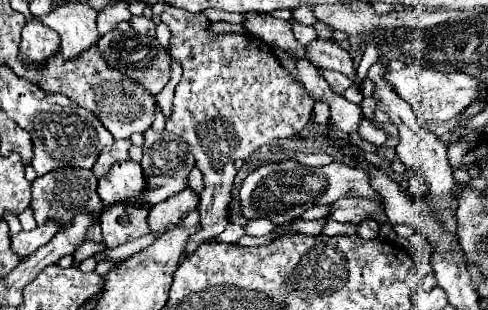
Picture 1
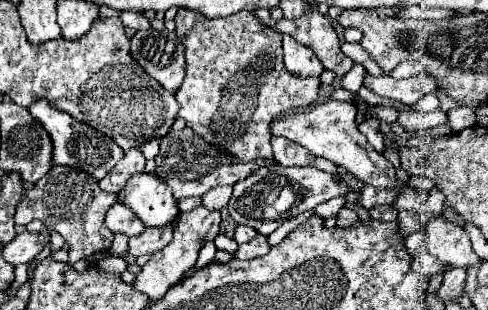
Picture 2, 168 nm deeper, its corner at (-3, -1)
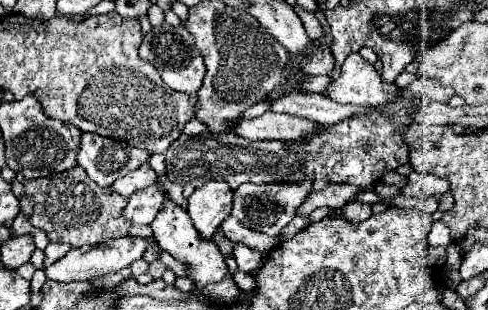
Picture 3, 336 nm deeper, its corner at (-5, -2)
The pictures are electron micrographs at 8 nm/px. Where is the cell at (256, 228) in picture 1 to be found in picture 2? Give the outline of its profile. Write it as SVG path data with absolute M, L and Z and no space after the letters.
M237 226L237 228L235 228L235 240L237 240L239 244L249 242L249 240L255 238L255 236L257 236L257 230L255 230L255 228L249 228L249 226Z

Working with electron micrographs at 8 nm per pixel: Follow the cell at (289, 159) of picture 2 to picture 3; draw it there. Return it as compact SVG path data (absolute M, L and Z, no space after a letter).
M331 185L325 191L317 193L311 199L305 199L305 203L301 205L301 209L297 209L297 215L309 215L313 209L317 207L329 207L329 209L341 209L345 203L353 201L353 197L357 197L361 189L351 187L351 185Z

